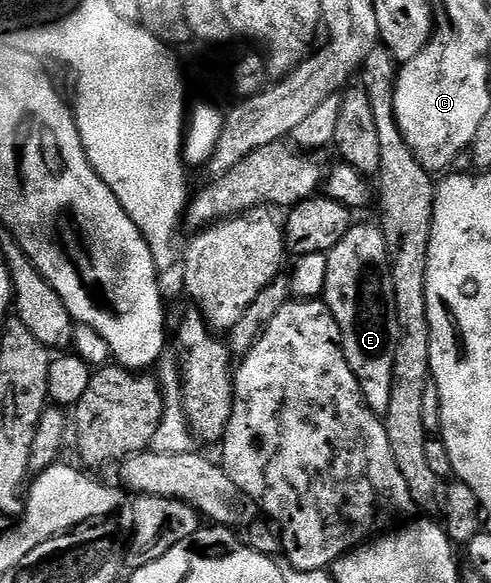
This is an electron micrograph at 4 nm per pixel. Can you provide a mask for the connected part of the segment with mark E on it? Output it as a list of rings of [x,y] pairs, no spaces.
[[[351,225],[344,240],[328,251],[326,259],[328,280],[324,280],[324,301],[336,316],[336,324],[340,324],[348,368],[352,368],[352,376],[356,376],[372,412],[385,416],[388,402],[392,400],[392,364],[402,329],[398,323],[396,288],[381,226]]]

